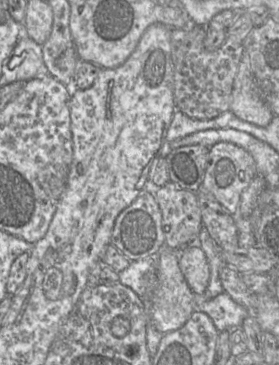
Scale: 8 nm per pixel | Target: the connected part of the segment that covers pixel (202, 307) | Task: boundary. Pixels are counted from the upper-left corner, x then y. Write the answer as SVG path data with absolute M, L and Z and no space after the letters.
M225 291L212 299L197 297L196 311L206 313L218 332L241 328L249 311L236 303Z

